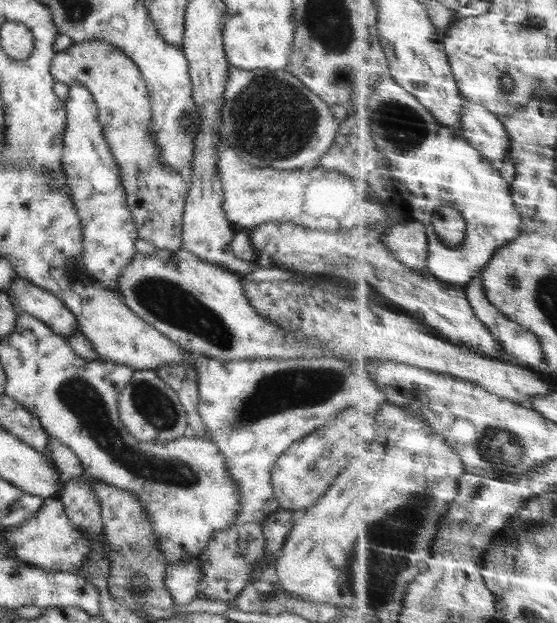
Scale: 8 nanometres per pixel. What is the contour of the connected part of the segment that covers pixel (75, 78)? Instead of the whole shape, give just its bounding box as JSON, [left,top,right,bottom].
[50,39,188,251]

